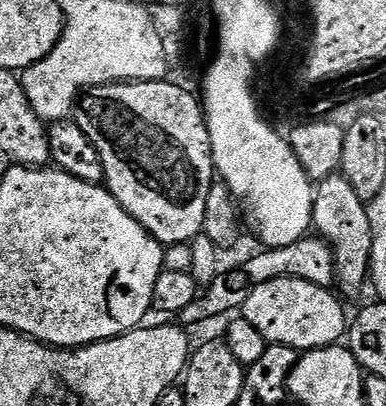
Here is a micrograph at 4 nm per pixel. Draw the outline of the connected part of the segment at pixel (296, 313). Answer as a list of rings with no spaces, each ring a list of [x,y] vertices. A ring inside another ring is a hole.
[[[273,279],[254,286],[239,311],[243,318],[251,321],[251,325],[255,325],[255,329],[259,329],[259,333],[263,333],[266,344],[287,345],[299,353],[304,353],[314,351],[320,347],[331,347],[340,344],[346,338],[347,315],[345,319],[345,307],[332,295],[333,293],[330,288],[320,287],[307,280]]]

